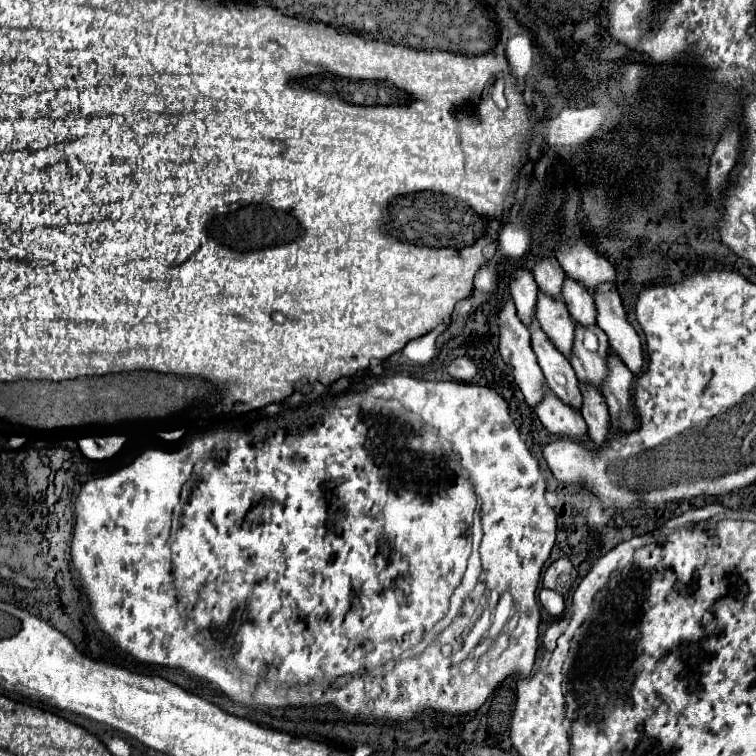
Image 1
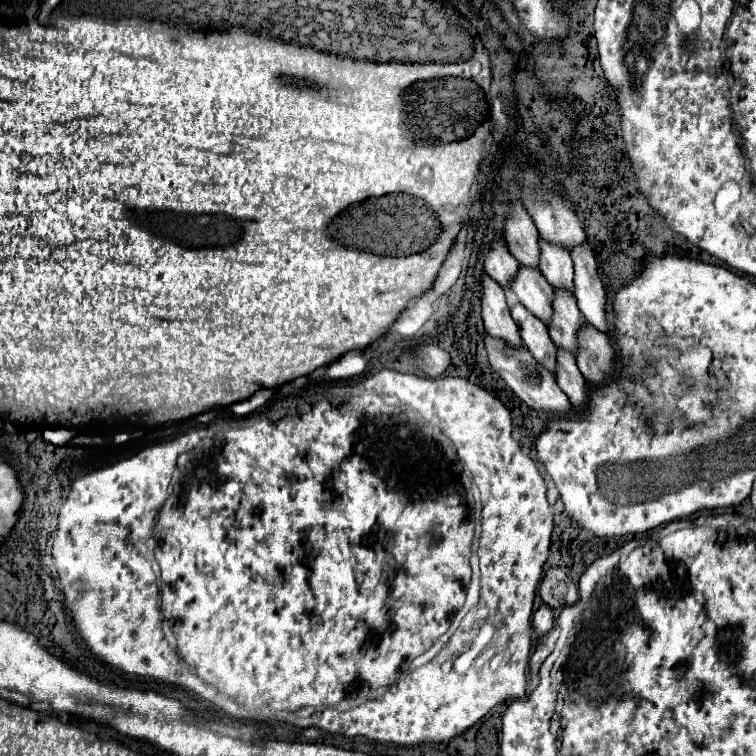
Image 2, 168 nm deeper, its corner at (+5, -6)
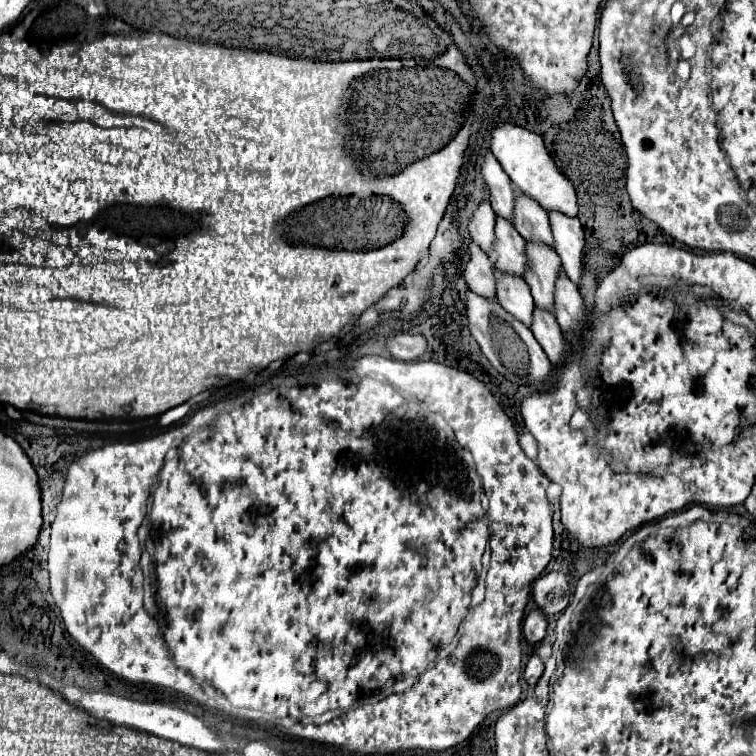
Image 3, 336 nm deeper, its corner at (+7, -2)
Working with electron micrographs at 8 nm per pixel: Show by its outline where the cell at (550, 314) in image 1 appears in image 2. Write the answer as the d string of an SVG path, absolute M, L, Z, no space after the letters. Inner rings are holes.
M519 268L519 276L511 282L511 292L517 296L517 300L539 320L545 324L549 322L553 308L553 288L543 280L541 272L531 272L531 268Z

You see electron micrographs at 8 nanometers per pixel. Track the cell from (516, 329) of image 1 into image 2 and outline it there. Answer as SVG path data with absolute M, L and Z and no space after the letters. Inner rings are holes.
M481 276L481 316L485 322L485 330L495 336L503 338L513 346L523 344L519 336L519 328L509 314L509 306L505 302L505 290L491 280L491 276Z

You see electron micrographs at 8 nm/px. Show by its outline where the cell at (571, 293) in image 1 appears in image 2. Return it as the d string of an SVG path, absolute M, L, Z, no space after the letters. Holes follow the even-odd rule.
M539 238L539 270L553 288L573 290L573 260L565 248Z

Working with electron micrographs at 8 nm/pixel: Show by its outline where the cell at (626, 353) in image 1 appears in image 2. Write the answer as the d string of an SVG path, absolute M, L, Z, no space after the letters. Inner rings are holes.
M581 244L579 248L573 248L571 258L575 260L575 298L577 298L577 306L583 312L587 322L591 322L597 330L607 332L605 288L603 288L599 272L597 272L597 262L593 258L591 246Z

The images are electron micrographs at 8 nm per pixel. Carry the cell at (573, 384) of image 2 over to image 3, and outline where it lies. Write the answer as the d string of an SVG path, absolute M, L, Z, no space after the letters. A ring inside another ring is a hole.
M533 312L533 326L531 326L533 336L537 338L537 342L541 344L541 348L545 350L545 354L549 356L551 364L555 368L559 368L565 360L565 352L567 352L567 340L555 320L555 316L551 312Z

